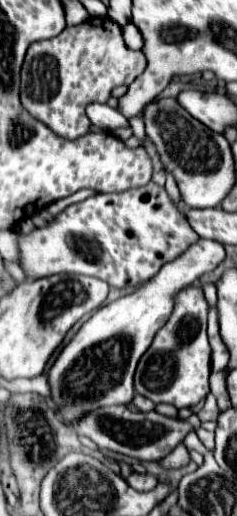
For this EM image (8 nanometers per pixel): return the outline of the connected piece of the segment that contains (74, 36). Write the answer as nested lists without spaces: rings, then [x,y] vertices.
[[[90,17],[88,21],[84,21],[76,27],[66,27],[58,37],[30,45],[26,59],[24,59],[24,67],[22,67],[22,93],[20,93],[22,105],[36,119],[40,119],[44,125],[48,125],[56,135],[76,141],[78,137],[84,137],[86,133],[90,133],[90,127],[92,127],[92,123],[86,115],[86,105],[108,103],[108,99],[112,97],[112,91],[118,85],[122,85],[122,83],[130,85],[138,75],[142,75],[144,69],[146,69],[144,53],[130,51],[124,45],[122,29],[118,23],[114,23],[108,17]]]

